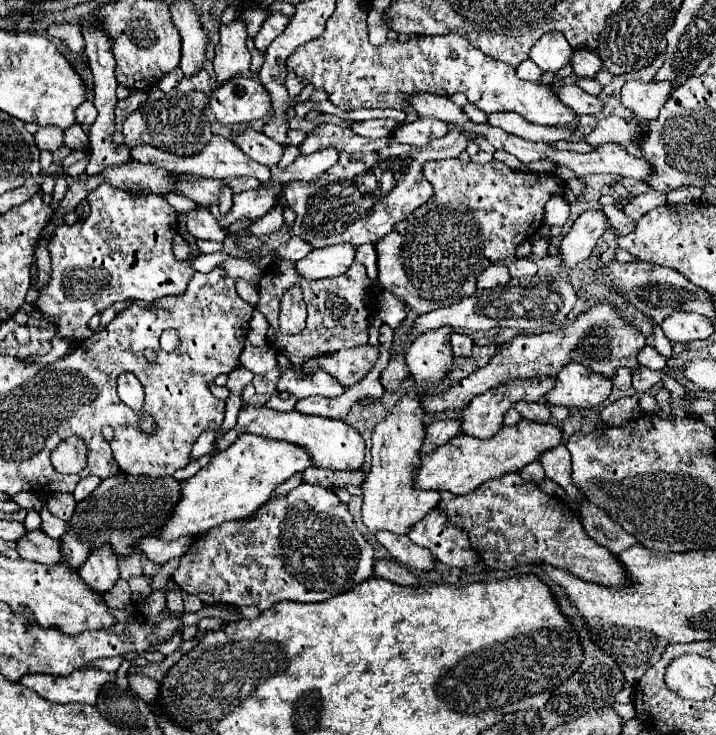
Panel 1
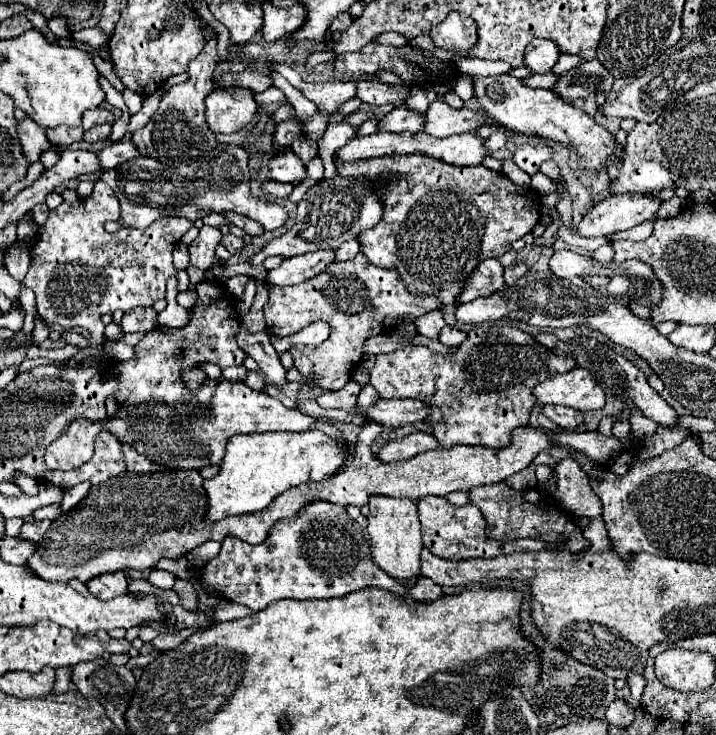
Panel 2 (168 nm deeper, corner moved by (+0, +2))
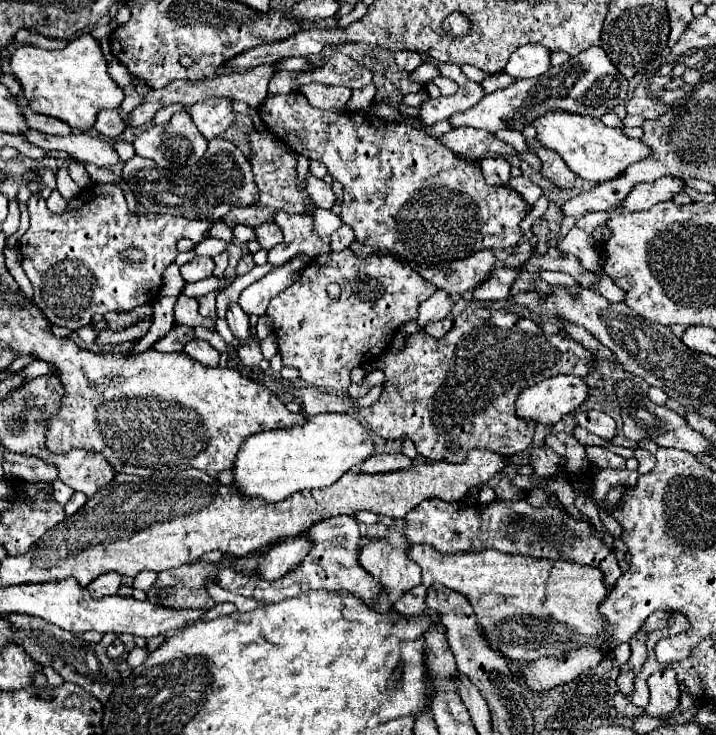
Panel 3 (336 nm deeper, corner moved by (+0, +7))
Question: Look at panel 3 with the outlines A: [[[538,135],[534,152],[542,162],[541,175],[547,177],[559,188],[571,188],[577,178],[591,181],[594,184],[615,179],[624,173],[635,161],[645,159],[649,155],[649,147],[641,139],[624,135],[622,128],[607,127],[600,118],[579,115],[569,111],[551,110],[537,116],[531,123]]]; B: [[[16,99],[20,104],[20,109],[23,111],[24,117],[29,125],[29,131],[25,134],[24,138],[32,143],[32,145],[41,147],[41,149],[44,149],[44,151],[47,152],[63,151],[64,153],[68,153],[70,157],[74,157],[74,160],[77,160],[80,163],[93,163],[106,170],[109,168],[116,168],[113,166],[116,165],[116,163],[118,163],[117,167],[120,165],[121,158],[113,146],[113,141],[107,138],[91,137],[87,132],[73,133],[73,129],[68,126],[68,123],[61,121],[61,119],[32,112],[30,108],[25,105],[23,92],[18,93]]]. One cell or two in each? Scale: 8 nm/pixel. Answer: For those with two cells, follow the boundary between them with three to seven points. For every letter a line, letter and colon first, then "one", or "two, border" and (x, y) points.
A: two, border (541, 146), (551, 148), (557, 152), (577, 177)
B: two, border (29, 128), (34, 128), (46, 134), (66, 135), (72, 133)

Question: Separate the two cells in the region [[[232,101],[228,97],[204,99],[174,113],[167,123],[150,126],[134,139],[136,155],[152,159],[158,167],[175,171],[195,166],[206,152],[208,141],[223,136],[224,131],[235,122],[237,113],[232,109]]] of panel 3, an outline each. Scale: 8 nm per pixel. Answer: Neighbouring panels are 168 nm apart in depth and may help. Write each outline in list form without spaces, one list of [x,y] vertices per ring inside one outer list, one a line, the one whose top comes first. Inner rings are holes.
[[[212,97],[187,108],[196,127],[206,139],[223,136],[224,131],[233,125],[236,114],[228,97]]]
[[[187,108],[172,115],[167,123],[153,125],[137,135],[133,147],[136,155],[150,158],[156,166],[175,171],[195,166],[208,147],[208,139],[200,133]]]

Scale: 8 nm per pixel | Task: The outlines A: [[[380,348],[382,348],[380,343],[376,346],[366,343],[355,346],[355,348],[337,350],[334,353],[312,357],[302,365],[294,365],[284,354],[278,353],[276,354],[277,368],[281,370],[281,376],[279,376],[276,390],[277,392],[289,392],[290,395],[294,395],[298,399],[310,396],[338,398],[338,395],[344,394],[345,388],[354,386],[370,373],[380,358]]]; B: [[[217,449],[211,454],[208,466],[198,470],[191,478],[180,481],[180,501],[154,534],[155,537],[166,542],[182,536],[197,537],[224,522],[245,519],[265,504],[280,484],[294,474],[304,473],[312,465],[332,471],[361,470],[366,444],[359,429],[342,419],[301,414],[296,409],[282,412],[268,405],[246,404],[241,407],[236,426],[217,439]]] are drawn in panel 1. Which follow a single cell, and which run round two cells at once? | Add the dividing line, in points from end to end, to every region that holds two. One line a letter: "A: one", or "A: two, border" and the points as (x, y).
A: two, border (280, 369), (288, 368), (301, 374), (323, 370), (345, 387)
B: two, border (218, 450), (227, 447), (241, 433), (255, 433), (299, 445), (311, 456), (313, 464)

